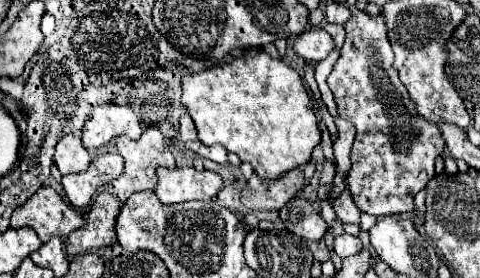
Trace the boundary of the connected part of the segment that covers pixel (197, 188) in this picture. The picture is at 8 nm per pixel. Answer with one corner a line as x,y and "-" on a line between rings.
159,168
159,184
155,194
163,204
177,204
187,200
213,200
223,188
219,174
195,168

